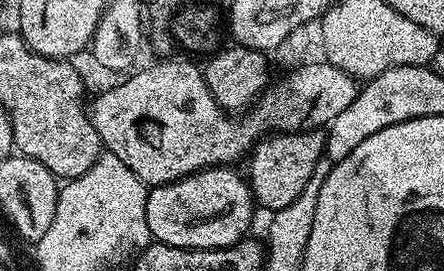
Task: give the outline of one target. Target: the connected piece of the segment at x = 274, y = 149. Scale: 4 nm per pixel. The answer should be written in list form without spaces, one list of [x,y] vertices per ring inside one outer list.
[[[321,130],[283,131],[270,133],[258,140],[249,152],[250,175],[248,182],[253,200],[259,208],[267,207],[273,213],[292,205],[300,197],[304,185],[312,178],[316,170],[316,161],[324,158],[326,153],[326,136]]]

